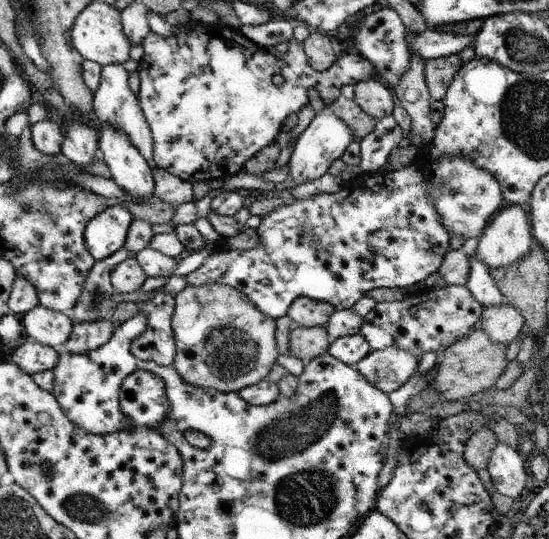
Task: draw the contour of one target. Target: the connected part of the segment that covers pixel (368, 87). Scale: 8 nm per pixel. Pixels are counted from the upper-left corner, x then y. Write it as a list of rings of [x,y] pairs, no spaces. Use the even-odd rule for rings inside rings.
[[[366,78],[360,80],[355,86],[354,101],[363,108],[366,114],[380,120],[394,113],[396,99],[390,87],[382,80]]]

